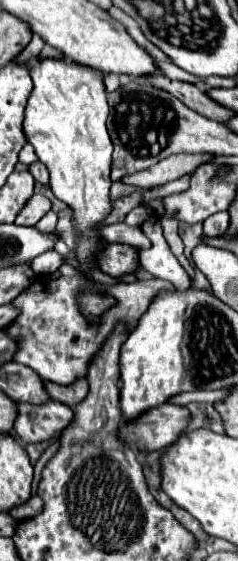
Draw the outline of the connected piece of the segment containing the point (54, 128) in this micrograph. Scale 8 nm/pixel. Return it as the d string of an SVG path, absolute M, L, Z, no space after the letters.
M36 56L28 62L30 78L34 82L34 90L28 98L26 106L26 120L24 120L24 132L26 140L34 146L36 156L40 162L46 164L50 172L50 188L56 198L66 202L74 210L74 228L82 232L82 240L76 242L76 258L84 266L94 266L92 256L102 246L102 240L96 236L96 226L104 216L110 212L110 162L112 162L112 142L106 130L106 118L108 118L108 98L106 98L106 86L102 80L102 74L90 66L74 64L66 58L52 58L52 56Z

